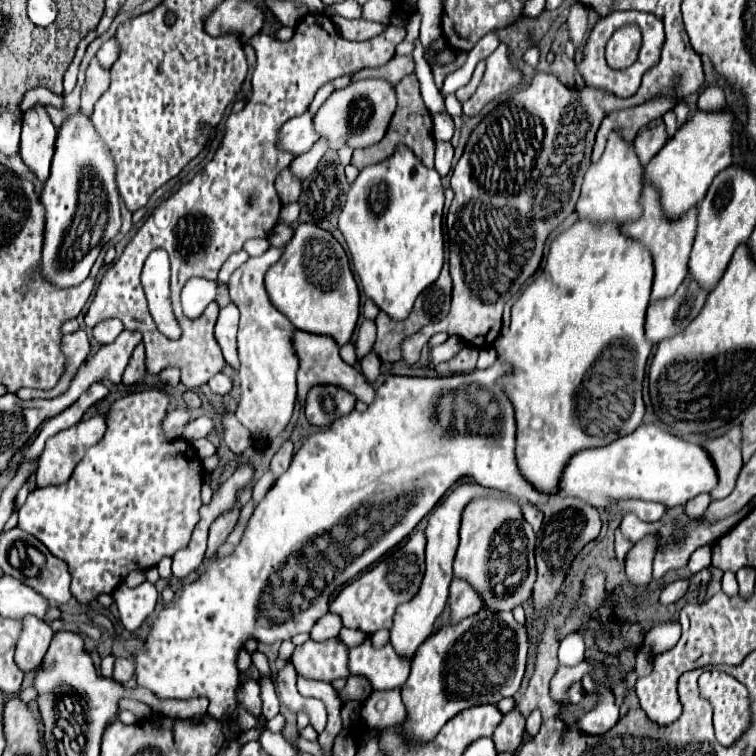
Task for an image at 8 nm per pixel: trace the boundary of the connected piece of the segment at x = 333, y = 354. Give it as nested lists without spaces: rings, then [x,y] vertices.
[[[294,330],[292,344],[294,344],[300,367],[300,375],[297,375],[297,398],[300,406],[306,404],[308,390],[318,386],[318,384],[334,384],[338,388],[344,388],[350,394],[354,394],[358,400],[366,402],[366,404],[370,404],[374,400],[374,388],[368,384],[368,380],[364,378],[362,372],[358,372],[354,366],[346,364],[340,358],[340,346],[338,346],[338,342],[334,338],[322,336],[322,334],[310,334],[310,332],[302,332],[302,330]]]

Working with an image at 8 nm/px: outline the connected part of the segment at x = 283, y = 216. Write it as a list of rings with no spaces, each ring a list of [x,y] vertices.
[[[294,202],[294,204],[288,204],[288,206],[282,206],[278,222],[280,222],[280,224],[296,224],[298,212],[300,212],[300,208],[298,208],[296,202]]]

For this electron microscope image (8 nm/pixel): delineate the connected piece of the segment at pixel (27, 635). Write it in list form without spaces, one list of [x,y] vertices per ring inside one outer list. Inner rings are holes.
[[[26,616],[22,622],[22,632],[16,642],[16,664],[24,672],[32,672],[40,666],[50,640],[52,640],[52,628],[44,622],[38,620],[36,616]]]

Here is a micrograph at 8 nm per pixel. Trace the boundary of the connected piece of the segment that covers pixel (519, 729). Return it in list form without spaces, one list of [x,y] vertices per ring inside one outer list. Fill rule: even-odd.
[[[514,708],[504,716],[492,740],[498,752],[514,752],[522,744],[522,734],[524,734],[524,716]]]

